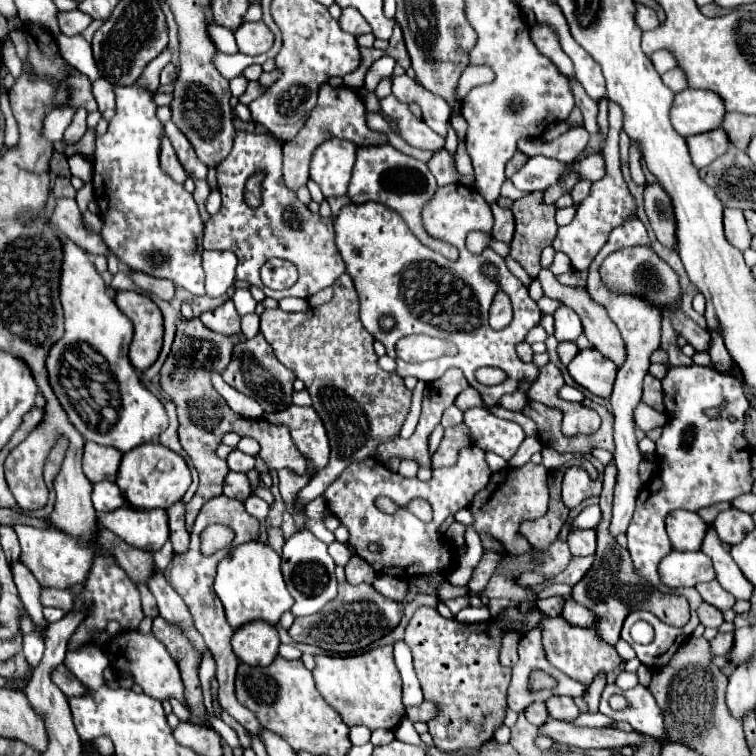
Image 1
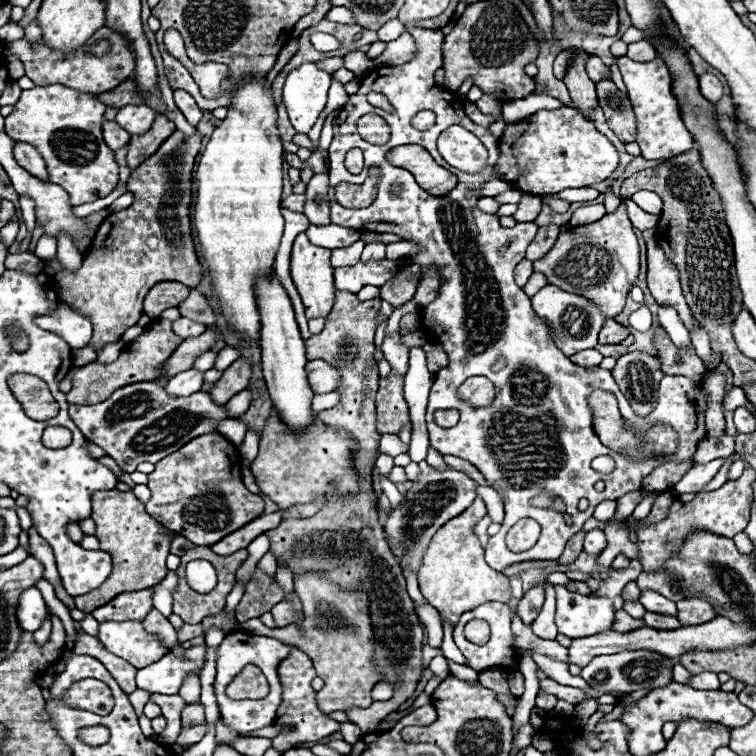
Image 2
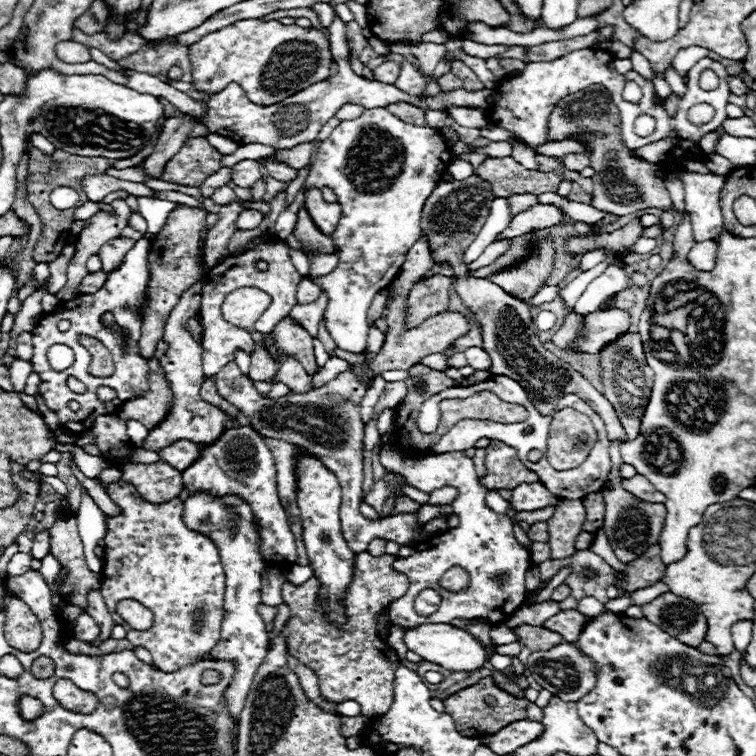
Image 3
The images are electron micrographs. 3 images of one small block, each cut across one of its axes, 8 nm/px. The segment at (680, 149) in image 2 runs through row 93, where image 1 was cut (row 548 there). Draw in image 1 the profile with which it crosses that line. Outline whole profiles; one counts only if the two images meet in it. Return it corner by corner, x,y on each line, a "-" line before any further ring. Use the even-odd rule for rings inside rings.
670,366
666,378
661,381
662,392
664,392
664,405
670,422
664,426
662,436
656,440
656,456
660,458
658,462
658,482
650,482
636,498
636,510
634,518
628,526
628,552
632,556
632,564
636,568
636,574
644,574
648,584
666,590
666,586
658,578
658,564
660,560
672,552
672,544
668,540
668,534
664,530
664,518
672,510
692,510
696,512
698,508
718,504
718,502
732,502
736,496
748,494
752,488
752,478
750,478
750,448
748,442
742,436
744,428
744,414
748,410
748,400
742,392
740,382
730,376
730,374
720,374
710,366
-
714,406
724,406
722,416
718,420
706,418
704,410
714,408

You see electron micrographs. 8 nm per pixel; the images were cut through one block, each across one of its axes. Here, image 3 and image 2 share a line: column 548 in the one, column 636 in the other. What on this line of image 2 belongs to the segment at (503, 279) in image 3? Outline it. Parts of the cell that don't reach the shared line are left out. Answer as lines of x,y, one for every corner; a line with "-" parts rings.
622,202
614,214
606,214
596,224
584,224
562,232
548,256
534,262
534,272
544,274
548,284
558,286
564,292
592,300
606,318
614,318
622,312
626,294
638,276
638,252
640,250
626,214
626,204

